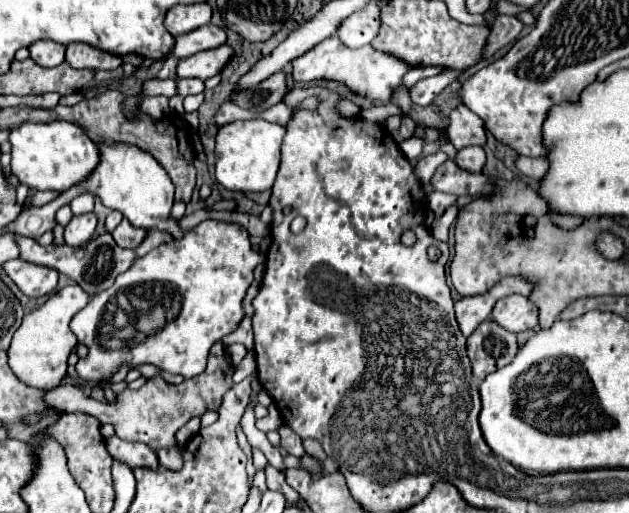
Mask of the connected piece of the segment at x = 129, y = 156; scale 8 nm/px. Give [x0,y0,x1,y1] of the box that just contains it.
[62,145,182,239]

